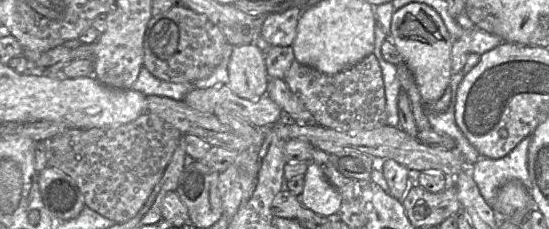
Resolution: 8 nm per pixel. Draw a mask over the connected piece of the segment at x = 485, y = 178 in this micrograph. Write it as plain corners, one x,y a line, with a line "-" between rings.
531,136
523,139
509,154
499,159
483,158
473,165
473,179
485,201
491,206
498,189
511,180
521,182
531,194
528,172
528,148

